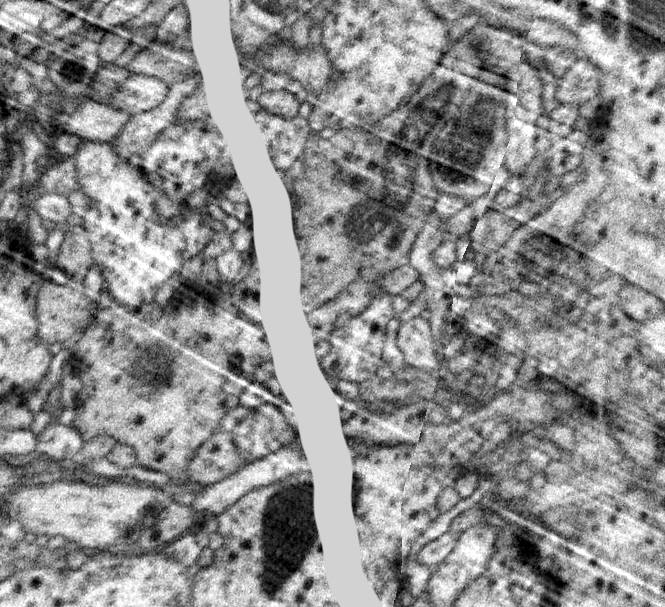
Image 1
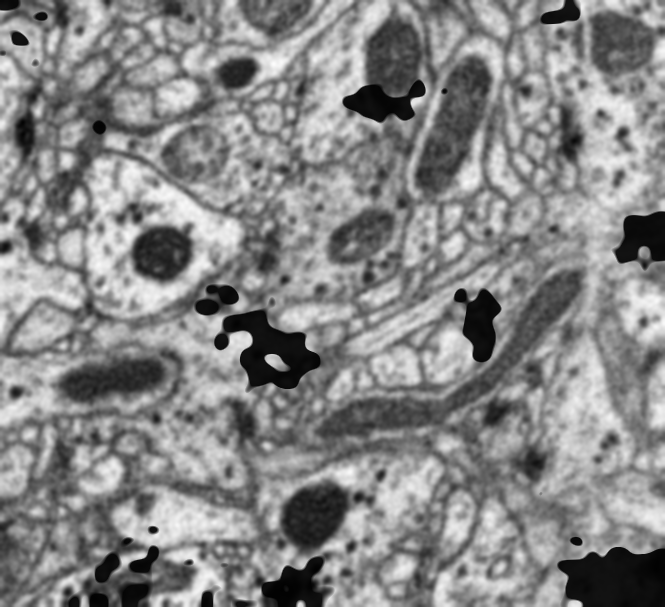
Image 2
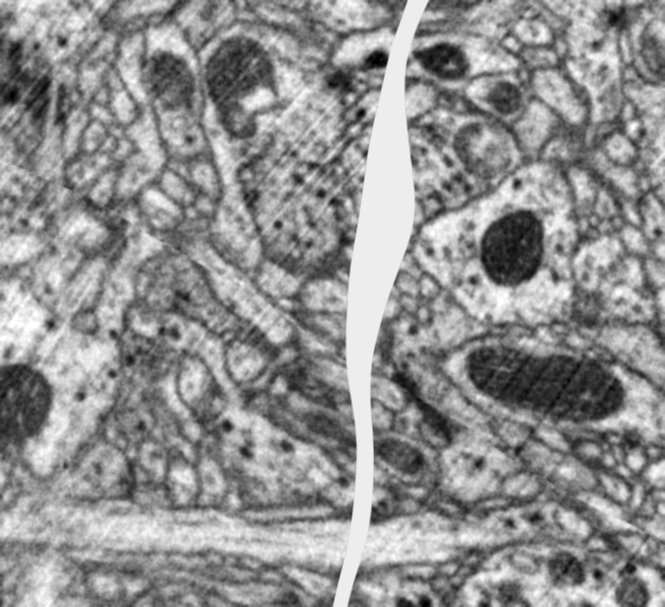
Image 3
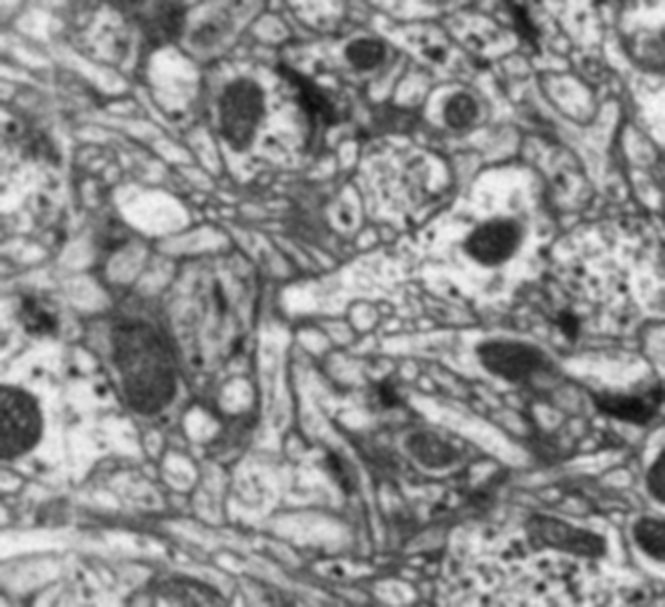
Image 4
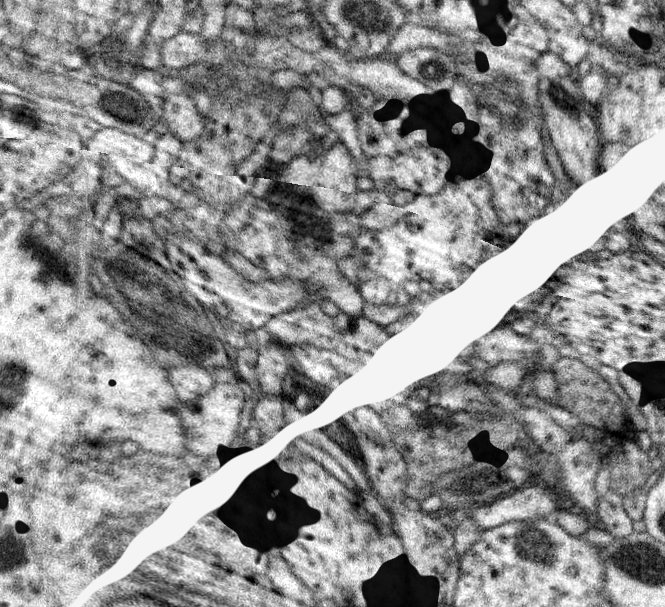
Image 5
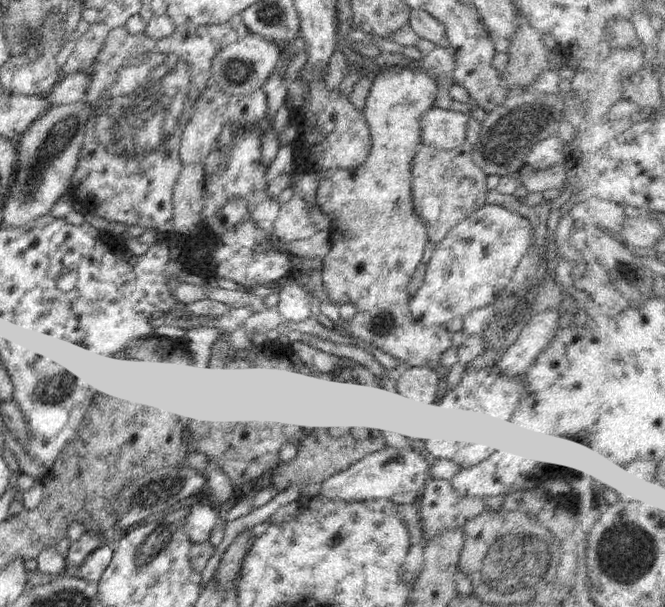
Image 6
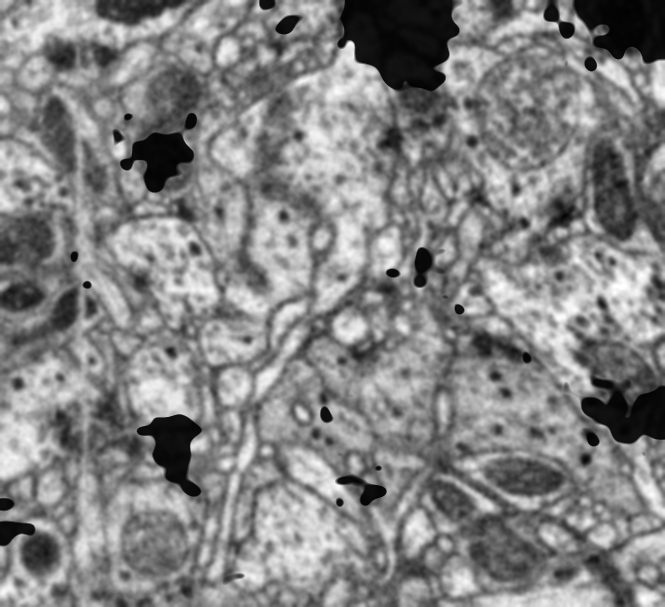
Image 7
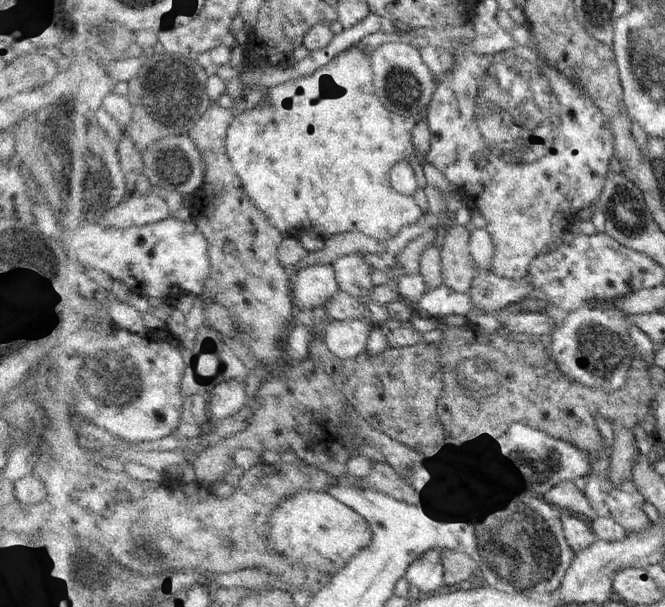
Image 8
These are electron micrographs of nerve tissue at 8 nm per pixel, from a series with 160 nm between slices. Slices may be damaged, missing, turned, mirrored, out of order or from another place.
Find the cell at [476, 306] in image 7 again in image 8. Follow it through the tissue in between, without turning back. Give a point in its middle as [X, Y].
[490, 293]

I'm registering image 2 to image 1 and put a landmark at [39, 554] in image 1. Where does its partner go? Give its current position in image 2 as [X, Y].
[86, 562]

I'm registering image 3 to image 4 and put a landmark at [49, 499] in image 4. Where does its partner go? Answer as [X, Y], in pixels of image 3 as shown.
[35, 507]

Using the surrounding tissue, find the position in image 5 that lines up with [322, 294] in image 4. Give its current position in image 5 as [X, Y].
[338, 274]

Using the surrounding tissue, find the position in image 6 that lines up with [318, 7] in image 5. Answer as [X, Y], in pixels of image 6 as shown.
[332, 13]

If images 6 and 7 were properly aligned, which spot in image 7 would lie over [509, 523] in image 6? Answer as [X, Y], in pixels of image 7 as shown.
[157, 505]

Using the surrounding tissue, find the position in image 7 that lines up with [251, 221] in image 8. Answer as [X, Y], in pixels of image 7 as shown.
[246, 231]

